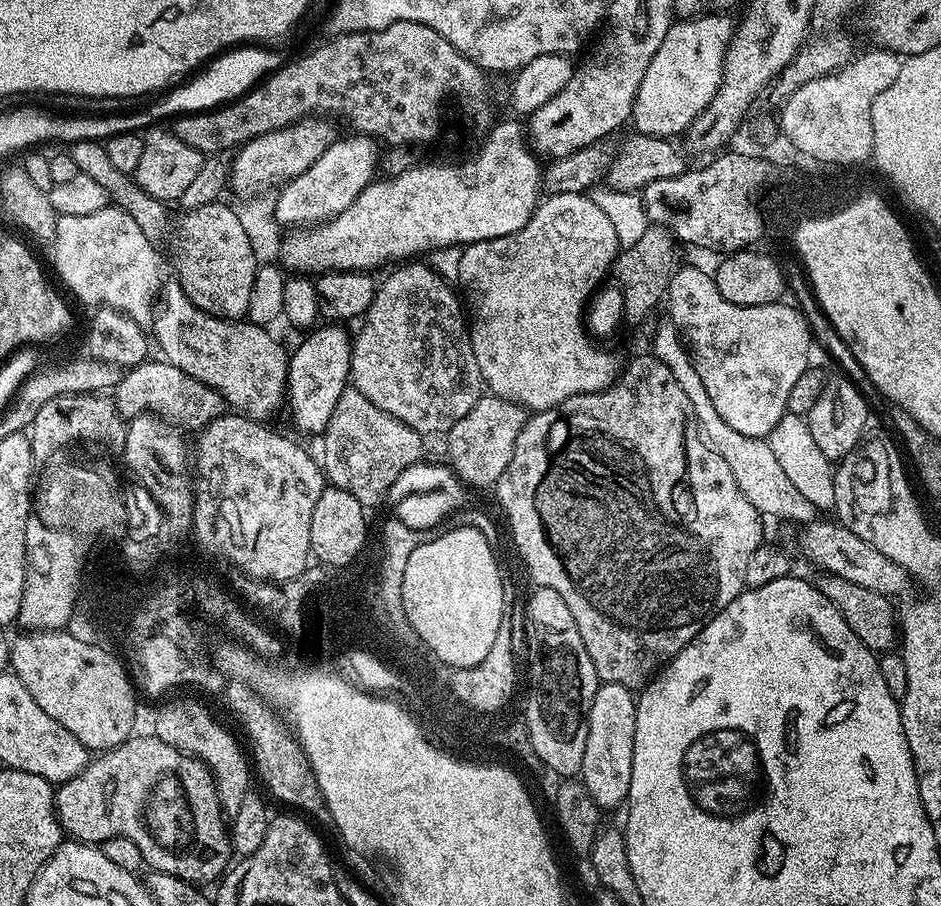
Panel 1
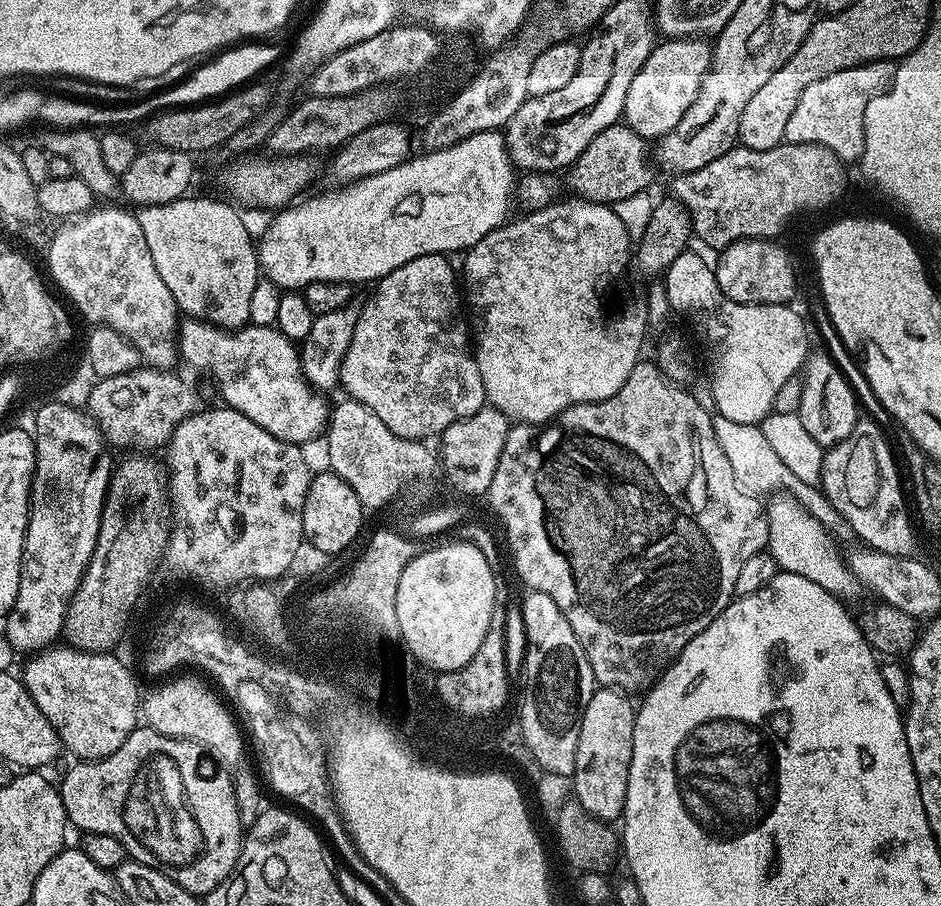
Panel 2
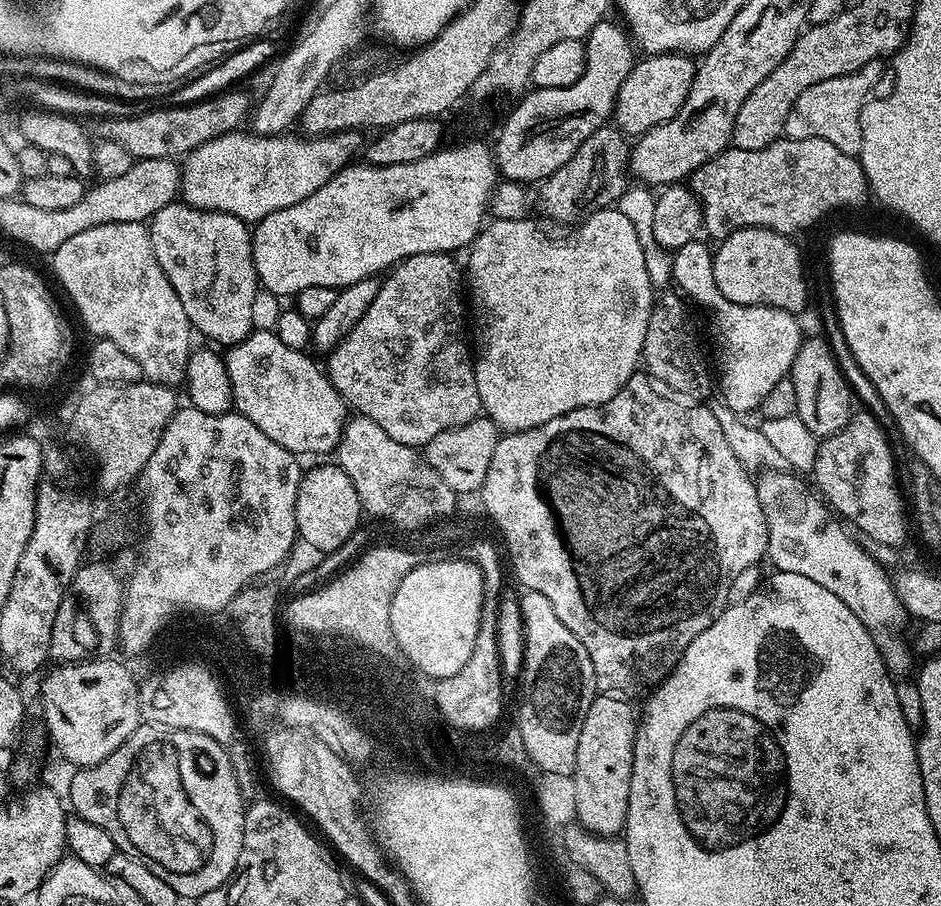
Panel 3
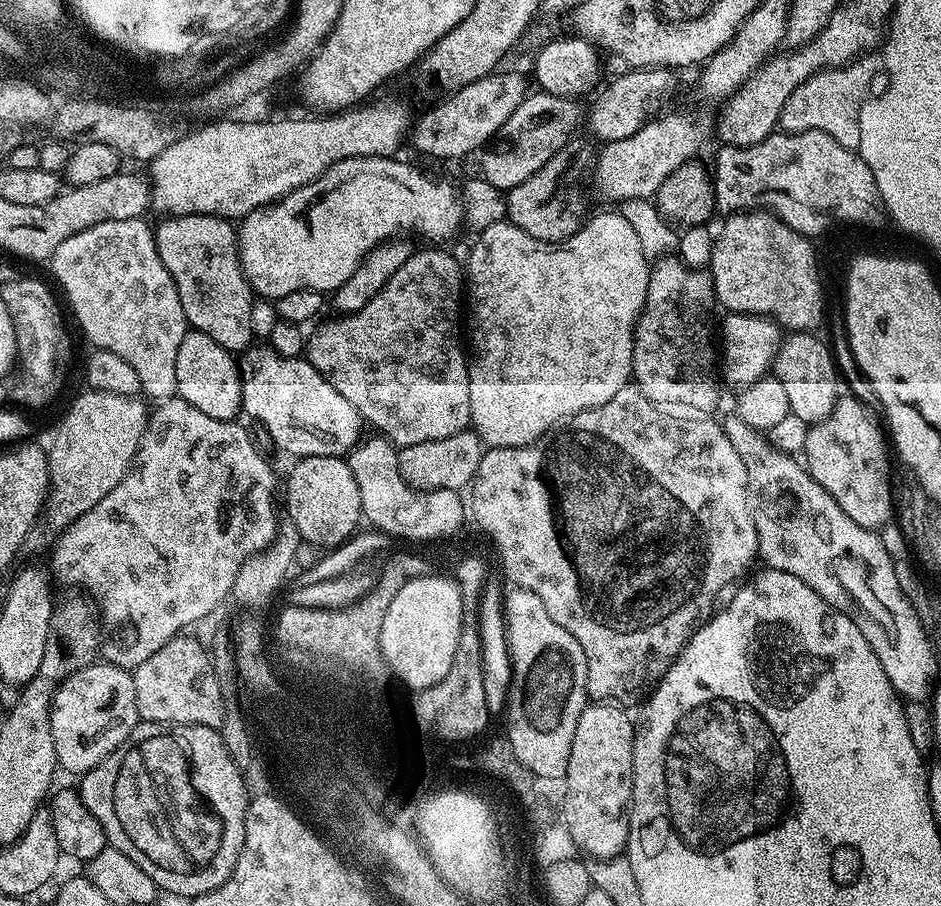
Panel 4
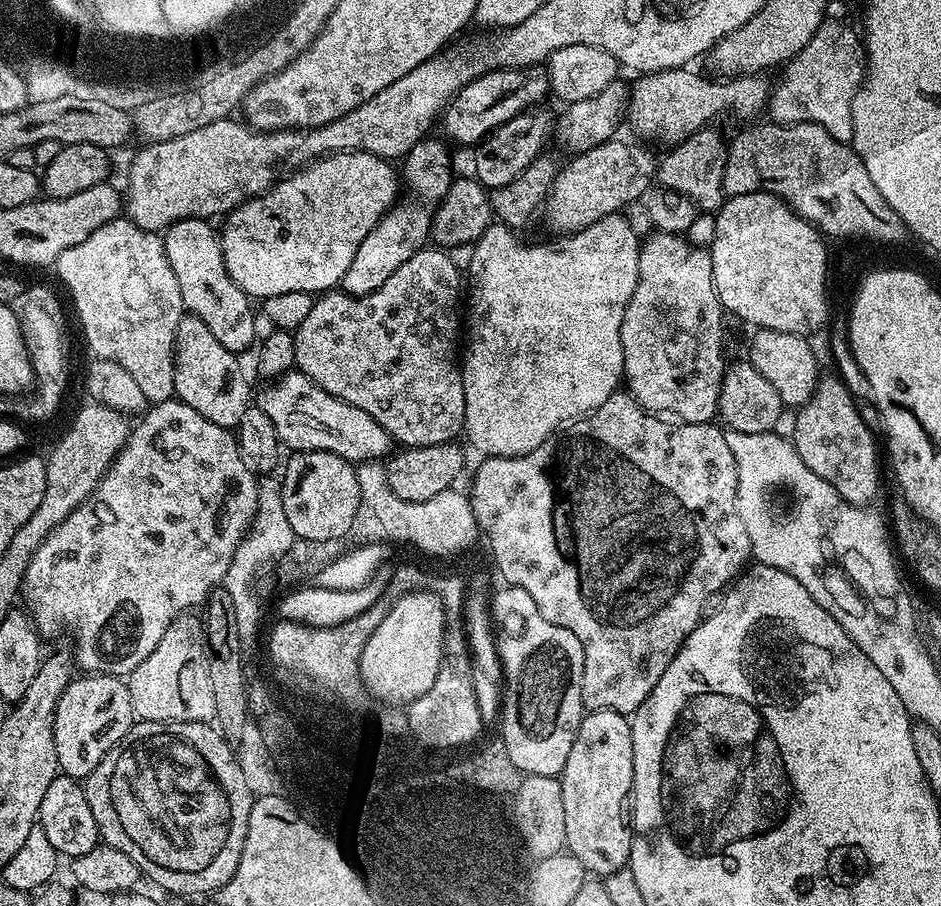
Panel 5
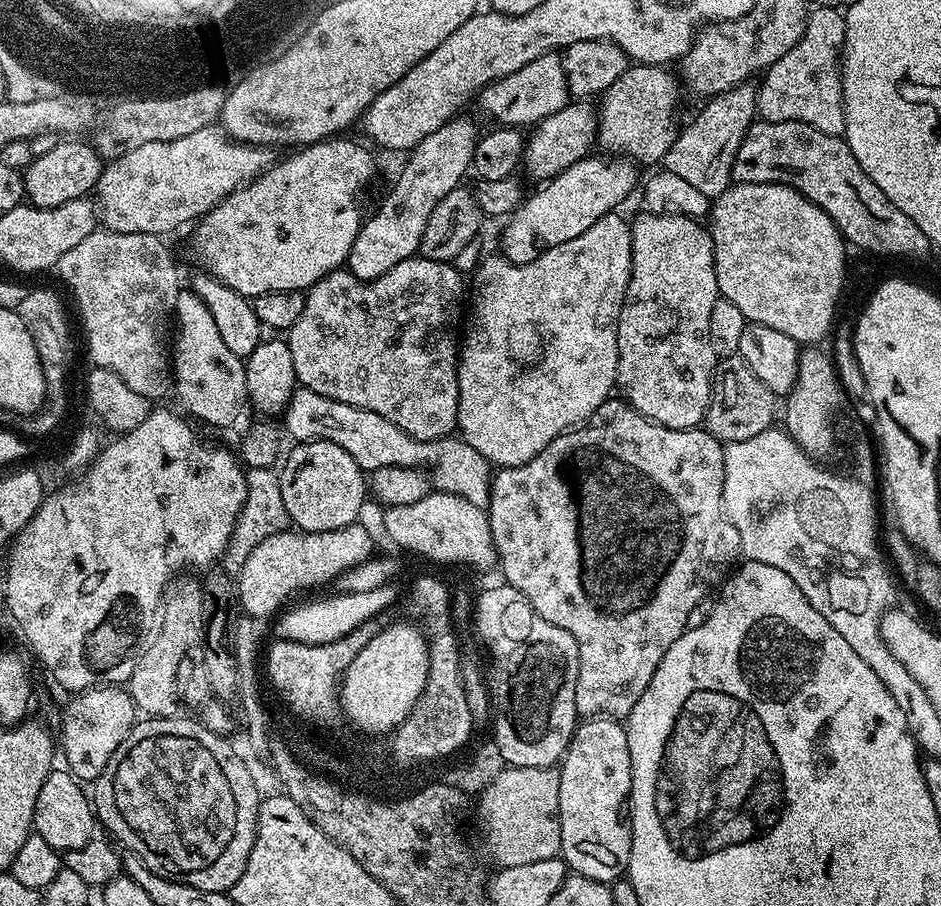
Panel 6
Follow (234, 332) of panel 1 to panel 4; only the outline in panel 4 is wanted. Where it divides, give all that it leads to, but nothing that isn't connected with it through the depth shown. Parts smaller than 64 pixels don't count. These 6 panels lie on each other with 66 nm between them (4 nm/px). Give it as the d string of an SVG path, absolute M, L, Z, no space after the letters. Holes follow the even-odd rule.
M271 347L247 349L246 355L239 361L240 375L242 377L242 402L240 403L243 415L257 420L268 431L268 436L284 452L289 452L292 458L302 456L343 456L360 443L362 433L366 428L363 418L314 370L314 366L306 358L295 356L286 358L282 354L272 351Z

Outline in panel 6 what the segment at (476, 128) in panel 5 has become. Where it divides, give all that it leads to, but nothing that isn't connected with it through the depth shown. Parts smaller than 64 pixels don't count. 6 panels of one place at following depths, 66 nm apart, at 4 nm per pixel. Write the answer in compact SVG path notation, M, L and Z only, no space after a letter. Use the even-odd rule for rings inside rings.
M547 52L534 58L534 62L526 62L522 70L514 70L514 74L506 74L506 78L488 84L478 97L481 110L500 126L535 126L550 118L550 114L558 114L569 102L564 62L556 52Z

